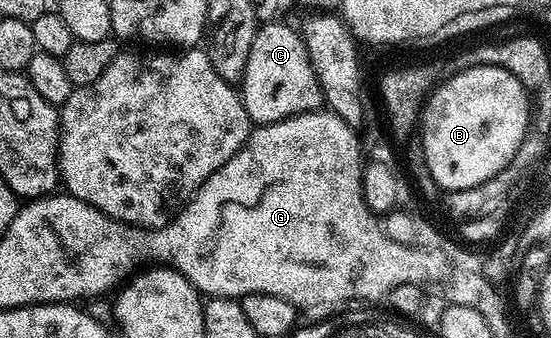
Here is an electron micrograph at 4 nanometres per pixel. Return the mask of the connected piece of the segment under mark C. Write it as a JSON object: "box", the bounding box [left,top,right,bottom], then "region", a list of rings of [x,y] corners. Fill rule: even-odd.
{"box":[239,19,323,126],"region":[[[273,19],[258,28],[247,57],[245,77],[239,84],[241,101],[254,126],[279,123],[300,113],[316,113],[323,105],[304,36],[282,21]]]}

